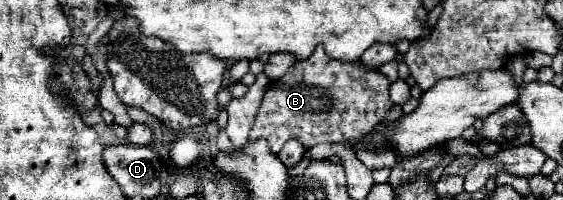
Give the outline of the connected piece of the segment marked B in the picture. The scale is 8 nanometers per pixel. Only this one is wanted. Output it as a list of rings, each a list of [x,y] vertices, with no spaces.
[[[316,47],[308,59],[294,63],[284,79],[270,81],[248,139],[268,139],[274,153],[288,139],[298,139],[306,149],[318,143],[358,143],[386,119],[392,107],[388,89],[386,75],[332,59],[324,47]]]

